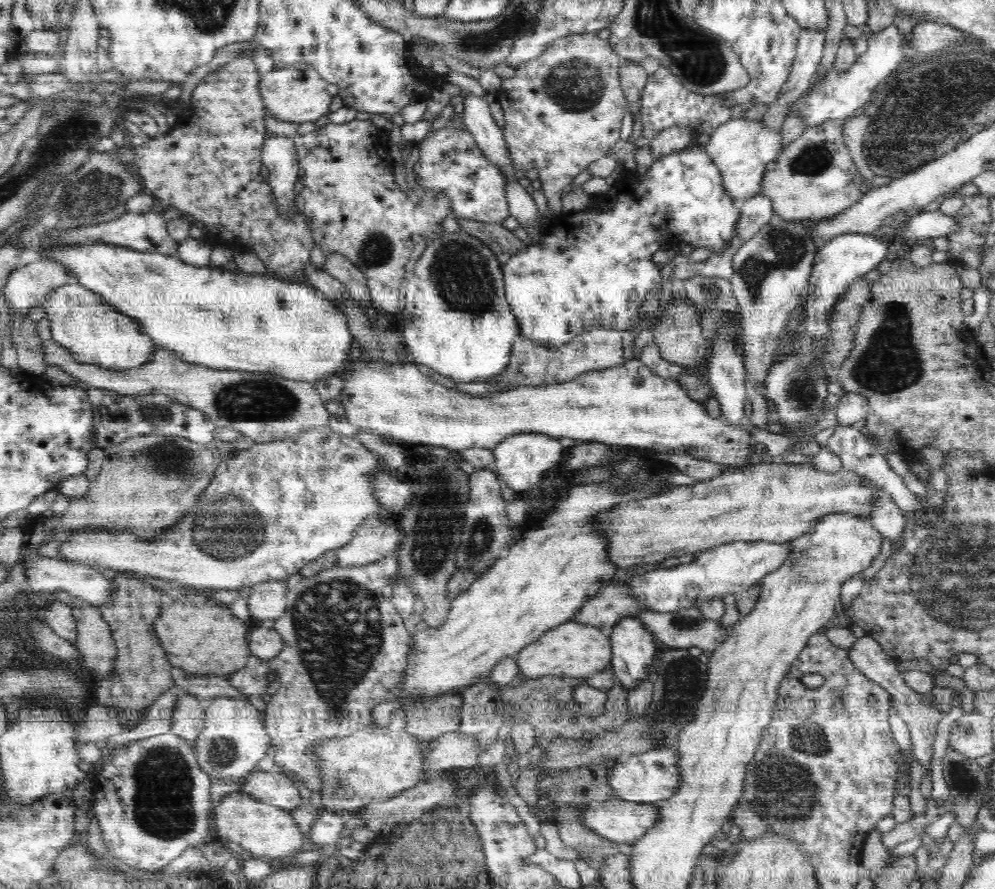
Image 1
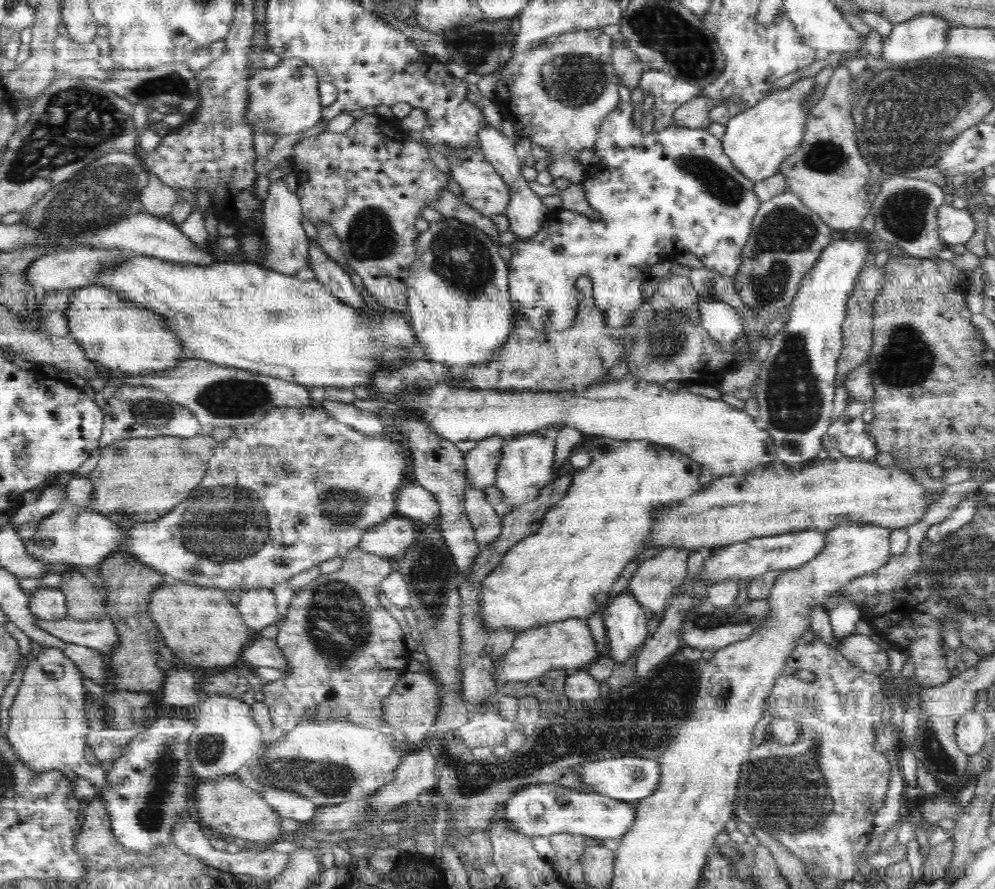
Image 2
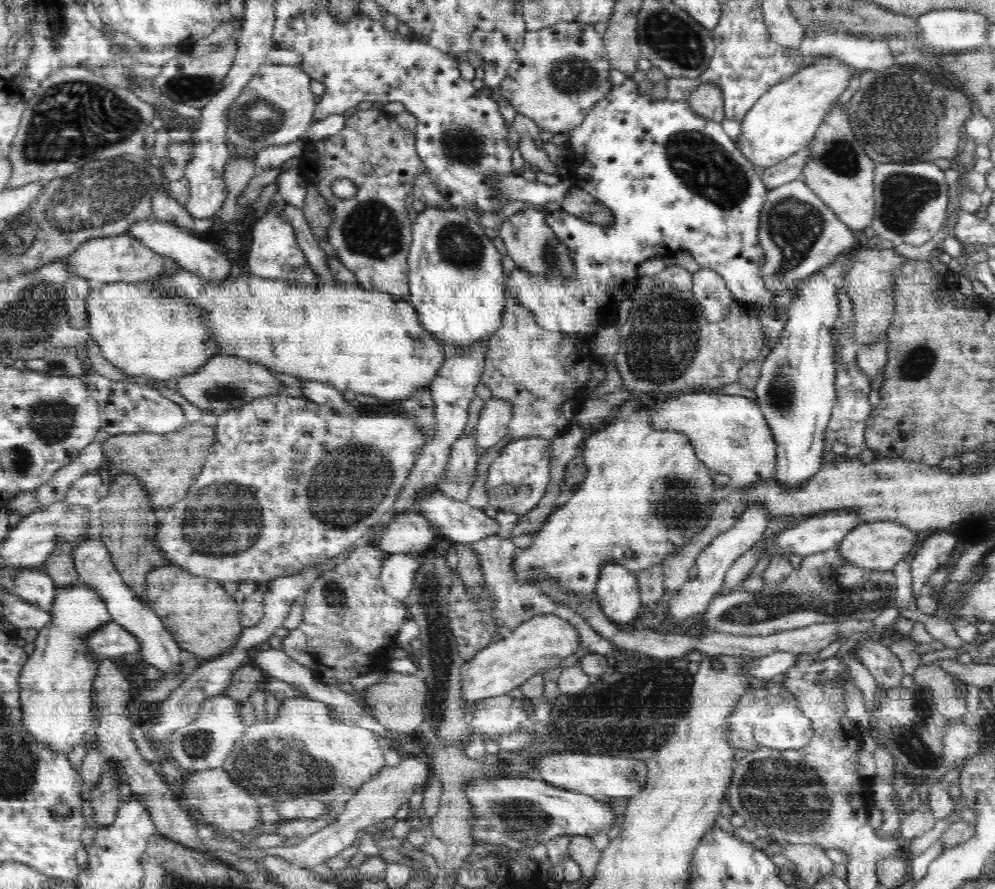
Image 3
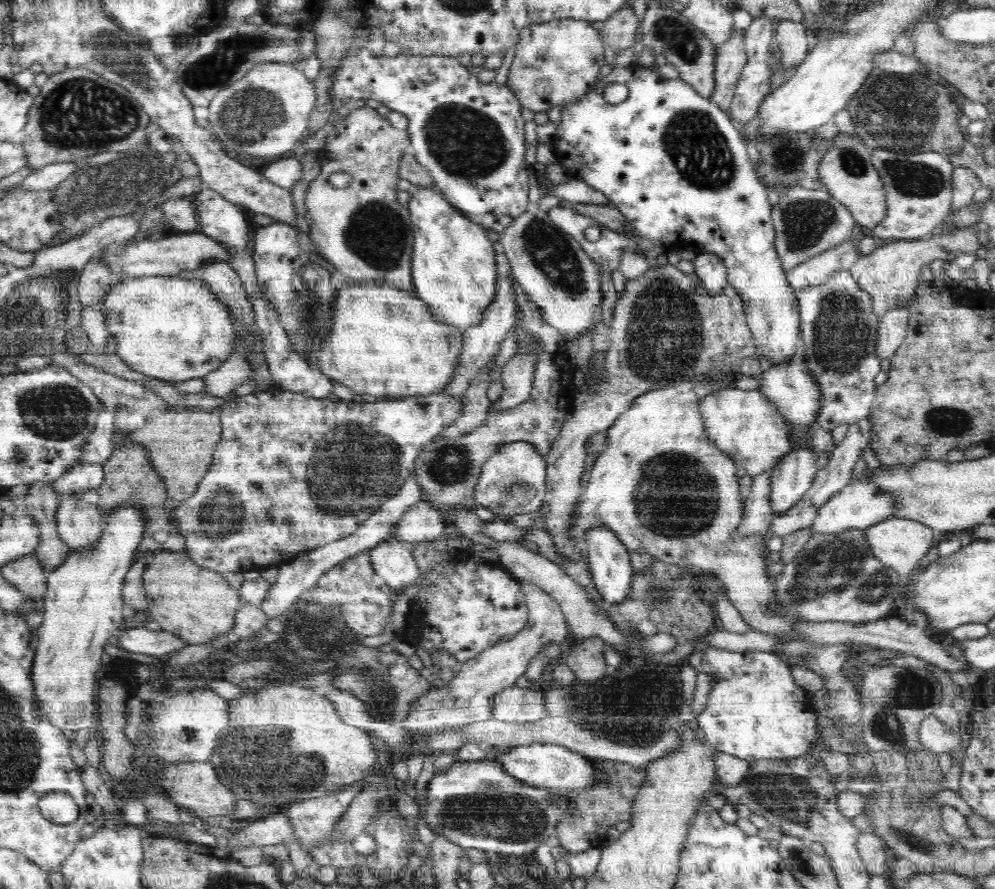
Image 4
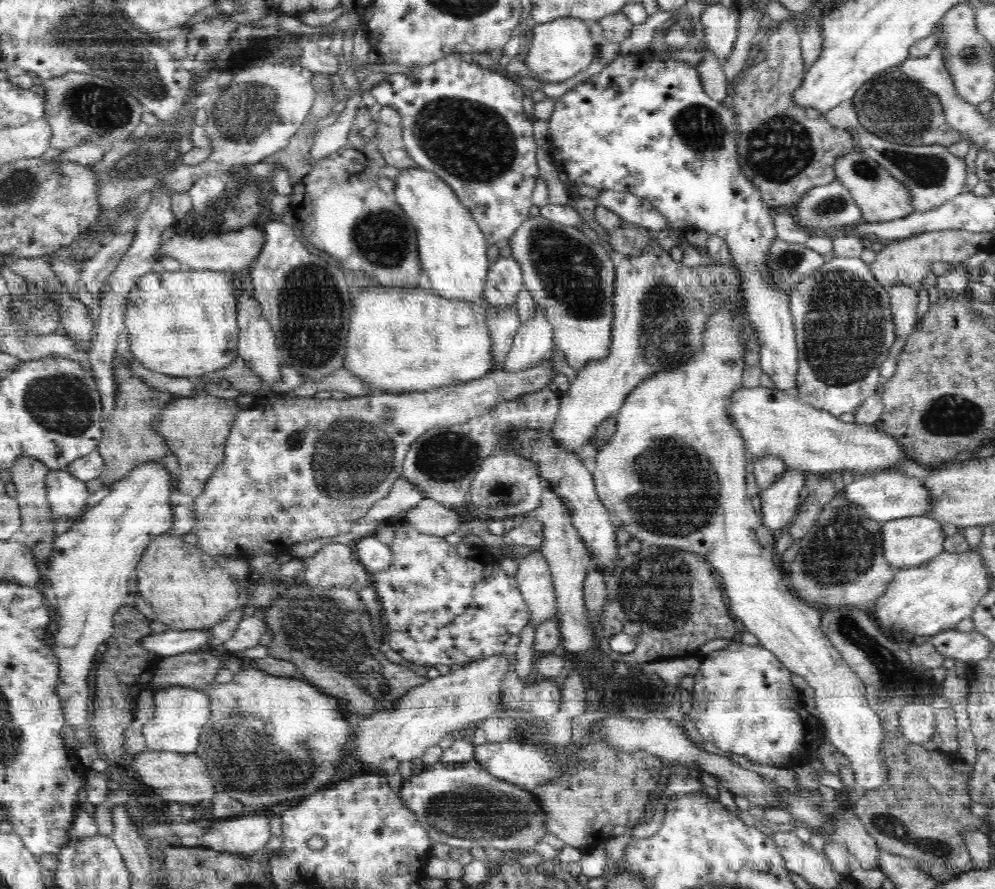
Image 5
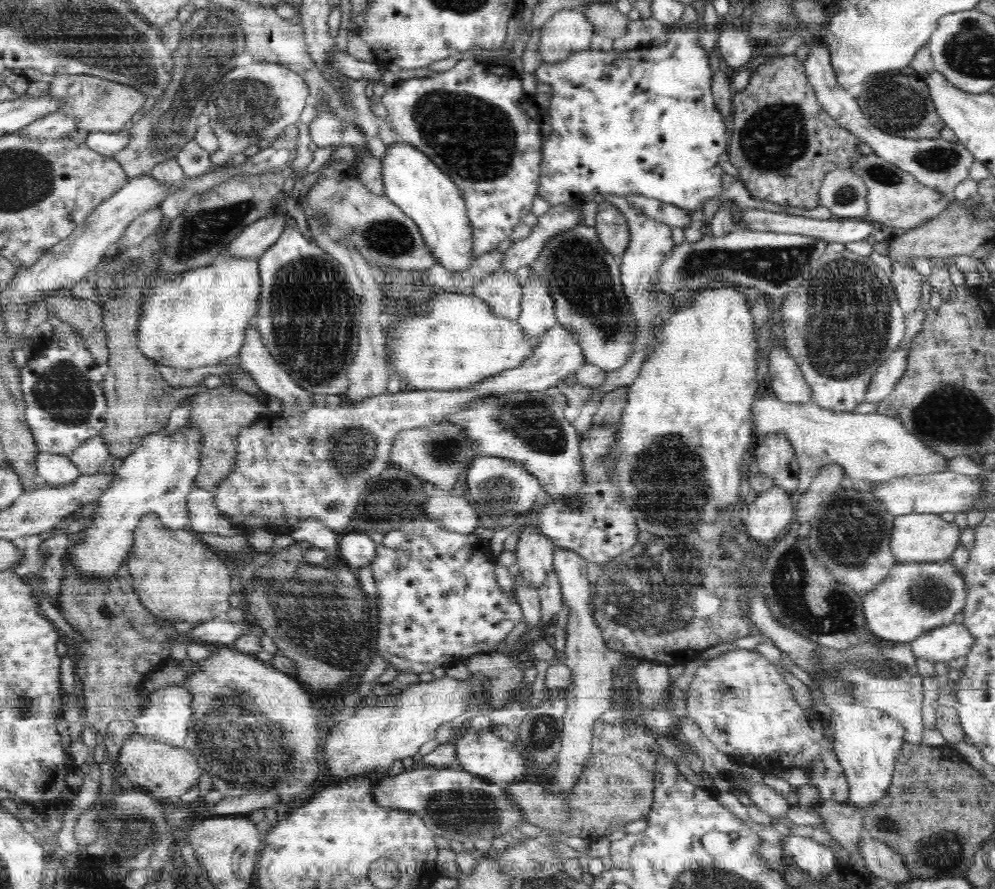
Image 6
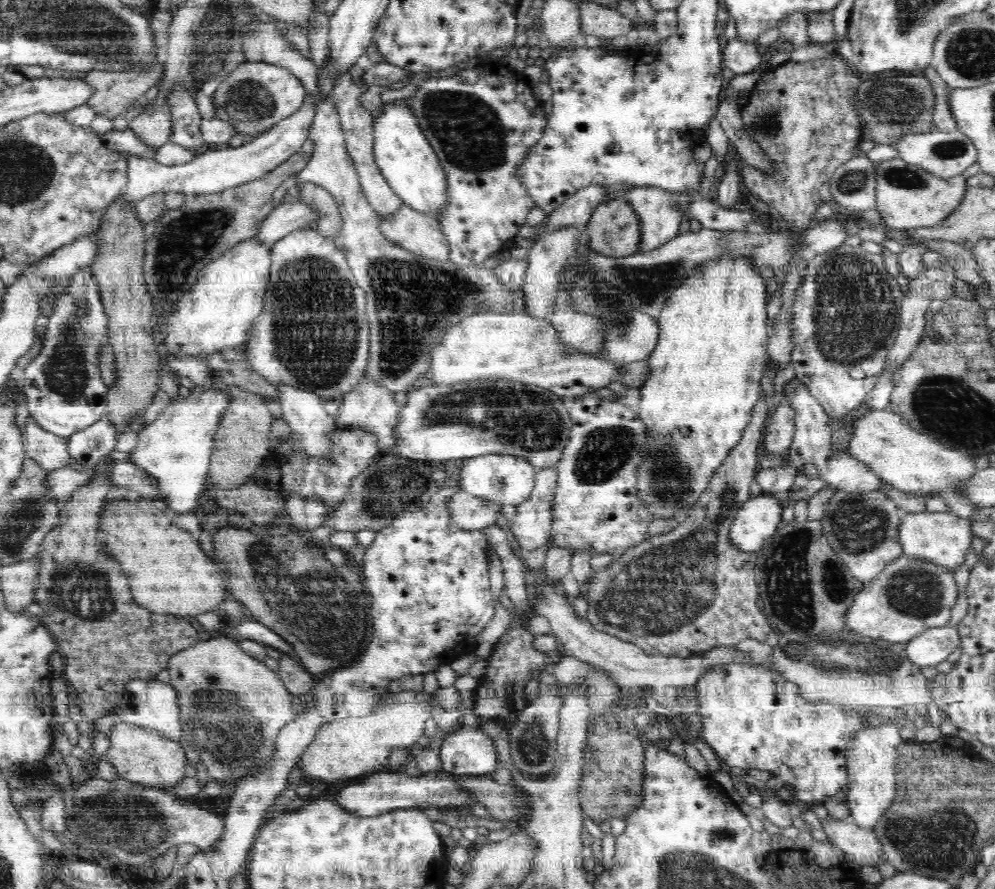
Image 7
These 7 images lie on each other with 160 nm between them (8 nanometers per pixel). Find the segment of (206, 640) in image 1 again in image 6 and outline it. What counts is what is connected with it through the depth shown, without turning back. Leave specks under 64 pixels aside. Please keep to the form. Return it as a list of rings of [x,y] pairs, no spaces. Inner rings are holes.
[[[150,512],[139,521],[134,530],[134,546],[126,560],[131,575],[133,589],[139,602],[147,610],[168,622],[204,623],[222,618],[231,609],[230,596],[237,590],[237,583],[232,580],[229,568],[217,555],[208,550],[199,534],[184,529],[172,530],[162,526],[162,521]]]

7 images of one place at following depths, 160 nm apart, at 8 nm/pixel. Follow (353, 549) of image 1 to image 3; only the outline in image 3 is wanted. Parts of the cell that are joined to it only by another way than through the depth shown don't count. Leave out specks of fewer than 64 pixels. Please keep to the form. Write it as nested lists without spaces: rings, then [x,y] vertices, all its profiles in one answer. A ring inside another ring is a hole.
[[[415,509],[386,520],[374,545],[385,554],[421,554],[430,549],[437,529]]]

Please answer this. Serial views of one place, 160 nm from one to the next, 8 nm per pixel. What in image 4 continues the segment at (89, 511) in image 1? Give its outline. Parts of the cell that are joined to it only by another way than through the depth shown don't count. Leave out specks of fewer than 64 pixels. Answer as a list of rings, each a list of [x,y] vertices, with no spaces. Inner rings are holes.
[[[169,407],[166,412],[150,417],[141,428],[127,431],[127,440],[144,447],[153,469],[166,485],[167,498],[180,503],[194,494],[198,483],[208,472],[212,464],[215,446],[221,439],[221,434],[219,408],[216,408],[214,412],[204,412],[204,410],[198,410],[197,408],[178,409],[177,407]]]

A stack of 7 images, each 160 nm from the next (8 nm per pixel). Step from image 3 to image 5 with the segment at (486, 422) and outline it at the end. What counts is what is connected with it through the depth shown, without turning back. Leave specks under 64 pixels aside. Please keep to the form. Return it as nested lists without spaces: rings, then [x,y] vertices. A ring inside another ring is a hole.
[[[536,303],[536,311],[526,322],[521,323],[514,336],[503,370],[520,372],[538,366],[538,362],[550,354],[553,346],[553,326]]]

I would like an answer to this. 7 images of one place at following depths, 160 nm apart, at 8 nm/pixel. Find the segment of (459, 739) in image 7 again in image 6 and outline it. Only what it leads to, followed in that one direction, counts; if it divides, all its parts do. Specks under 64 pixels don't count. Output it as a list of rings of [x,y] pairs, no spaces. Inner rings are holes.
[[[463,726],[463,736],[455,745],[460,769],[478,775],[502,788],[506,788],[510,782],[522,781],[526,776],[526,760],[523,752],[518,746],[514,747],[506,740],[494,736],[491,730],[478,733],[474,729]]]

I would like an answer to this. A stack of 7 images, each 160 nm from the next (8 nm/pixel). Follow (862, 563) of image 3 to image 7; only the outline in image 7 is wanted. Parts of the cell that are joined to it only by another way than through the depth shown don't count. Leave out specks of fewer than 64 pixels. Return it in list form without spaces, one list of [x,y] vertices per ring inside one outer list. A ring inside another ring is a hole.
[[[919,512],[905,514],[900,521],[897,539],[908,557],[920,558],[939,564],[954,572],[965,562],[966,551],[972,546],[972,523],[949,512]]]

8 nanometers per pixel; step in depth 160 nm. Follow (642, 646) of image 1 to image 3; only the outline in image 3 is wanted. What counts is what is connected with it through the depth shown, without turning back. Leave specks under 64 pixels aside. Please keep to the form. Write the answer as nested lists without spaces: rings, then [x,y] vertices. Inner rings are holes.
[[[608,560],[596,584],[595,594],[602,612],[620,627],[636,626],[641,614],[640,588],[637,575]]]

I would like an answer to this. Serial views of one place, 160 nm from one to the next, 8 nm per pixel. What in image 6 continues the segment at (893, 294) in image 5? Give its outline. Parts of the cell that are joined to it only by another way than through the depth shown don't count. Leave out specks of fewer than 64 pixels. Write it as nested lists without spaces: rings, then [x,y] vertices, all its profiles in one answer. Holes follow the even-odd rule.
[[[896,261],[893,264],[893,275],[891,279],[899,307],[909,318],[920,306],[922,298],[922,283],[926,277],[922,276],[916,269],[907,263]]]

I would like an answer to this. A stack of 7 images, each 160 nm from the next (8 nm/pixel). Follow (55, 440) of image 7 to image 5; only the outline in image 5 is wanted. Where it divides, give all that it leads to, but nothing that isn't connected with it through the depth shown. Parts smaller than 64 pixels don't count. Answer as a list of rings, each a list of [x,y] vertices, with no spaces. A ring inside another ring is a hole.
[[[67,469],[46,474],[46,492],[51,511],[62,518],[78,521],[88,510],[86,482],[74,478]]]

